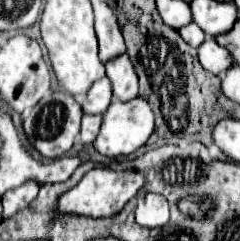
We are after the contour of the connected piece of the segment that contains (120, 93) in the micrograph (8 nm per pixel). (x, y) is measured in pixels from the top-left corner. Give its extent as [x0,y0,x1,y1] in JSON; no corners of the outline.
[105,53,139,101]

